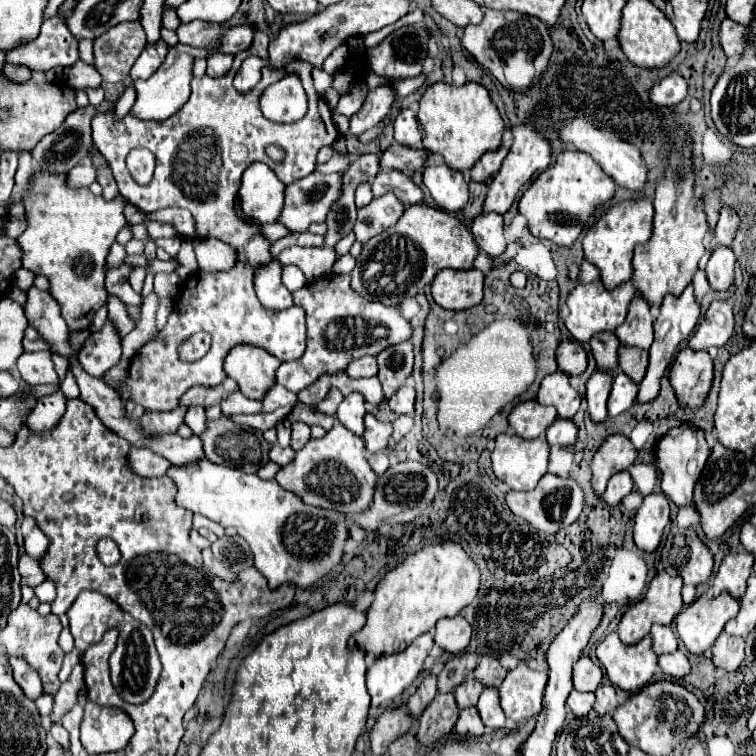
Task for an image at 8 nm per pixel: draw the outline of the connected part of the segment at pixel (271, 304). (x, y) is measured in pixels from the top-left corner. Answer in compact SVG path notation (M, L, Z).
M272 259L266 265L258 265L254 271L254 289L260 303L268 309L288 309L294 305L290 291L282 285L282 265Z

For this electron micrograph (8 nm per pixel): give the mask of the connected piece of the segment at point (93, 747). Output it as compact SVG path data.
M92 701L84 705L80 741L88 753L122 751L134 735L134 723L122 709L100 707Z

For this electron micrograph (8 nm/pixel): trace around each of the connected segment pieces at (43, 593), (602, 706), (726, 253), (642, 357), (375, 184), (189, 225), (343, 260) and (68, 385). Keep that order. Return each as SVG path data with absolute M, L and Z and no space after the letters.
M46 579L44 583L40 583L36 589L36 597L42 601L42 603L52 603L54 597L56 597L56 583Z
M602 685L602 687L598 687L594 709L596 709L600 715L604 715L604 713L612 713L616 707L618 707L618 703L616 703L614 687L610 687L610 685Z
M716 247L712 251L704 271L714 291L730 289L730 285L734 283L734 265L736 265L736 255L732 253L730 247Z
M620 345L618 347L618 367L628 377L632 377L634 383L640 383L646 375L646 367L648 367L648 351Z
M382 169L372 181L372 191L374 197L380 197L384 193L394 193L404 205L422 203L422 189L400 171Z
M162 209L156 213L148 215L152 221L162 221L162 223L172 223L176 227L176 231L182 237L196 237L196 221L190 215L190 211L186 209Z
M348 253L348 255L342 255L336 259L336 265L334 265L334 273L350 273L354 269L354 263L356 259Z
M68 369L68 373L66 373L66 379L60 383L60 389L62 389L62 393L64 393L68 399L76 399L76 397L78 397L78 385L76 385L74 375L70 373L70 369Z

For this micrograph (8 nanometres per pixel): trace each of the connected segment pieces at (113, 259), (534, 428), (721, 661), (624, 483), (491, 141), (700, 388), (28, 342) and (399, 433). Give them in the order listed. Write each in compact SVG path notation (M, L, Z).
M118 241L110 247L110 255L108 255L108 267L116 267L116 265L122 265L126 257L126 251L124 251L124 245L120 245Z
M520 401L508 415L512 433L522 439L538 439L556 419L556 409L538 405L538 401Z
M720 633L716 645L712 647L712 663L724 671L736 671L744 659L744 639Z
M620 471L616 473L610 481L608 481L608 487L602 495L602 499L608 503L608 505L618 505L622 501L624 495L628 495L632 491L634 483L632 483L632 477L628 471Z
M468 81L462 87L456 87L452 83L434 83L426 87L420 99L418 123L424 131L424 149L428 153L442 155L446 165L458 171L472 169L482 153L500 147L504 133L504 121L500 119L500 113L492 103L488 91L474 81Z
M680 349L668 371L668 381L680 405L698 407L712 387L712 359L706 351Z
M30 329L28 337L24 337L24 349L26 351L50 351L50 345L40 337L36 329Z
M398 415L396 421L392 423L392 427L394 427L392 439L394 439L394 441L400 441L400 439L402 439L410 429L412 429L412 425L414 425L412 415Z

